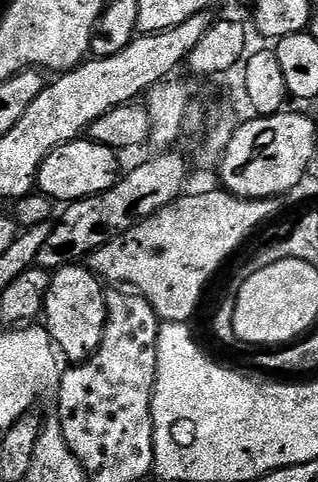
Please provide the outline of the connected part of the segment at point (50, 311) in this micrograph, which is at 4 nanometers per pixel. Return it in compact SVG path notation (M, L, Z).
M80 263L68 264L50 275L43 324L49 330L56 351L64 359L66 356L69 362L88 360L95 354L99 342L103 342L103 328L107 322L105 293L106 289L97 273Z

